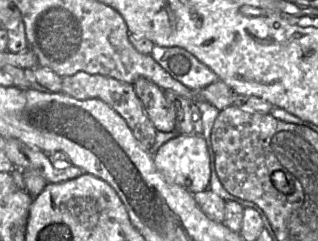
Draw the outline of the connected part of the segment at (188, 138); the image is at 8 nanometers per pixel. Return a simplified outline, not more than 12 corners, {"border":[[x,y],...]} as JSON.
{"border":[[180,135],[153,154],[164,178],[190,193],[209,188],[202,135]]}

